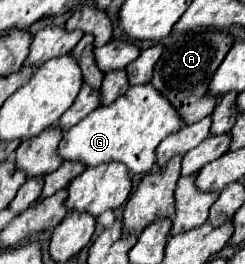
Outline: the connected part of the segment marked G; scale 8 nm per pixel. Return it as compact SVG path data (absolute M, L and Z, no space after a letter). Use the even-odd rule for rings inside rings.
M137 85L137 87L129 87L127 93L121 95L117 101L113 101L111 105L97 107L85 119L81 119L75 127L65 131L57 153L63 161L81 163L85 167L97 167L101 163L117 161L129 169L129 175L147 175L155 163L155 149L157 149L159 141L177 133L177 129L181 129L181 125L183 123L181 123L177 111L173 109L173 105L165 97L161 97L161 93L157 93L157 89L153 89L153 85Z

